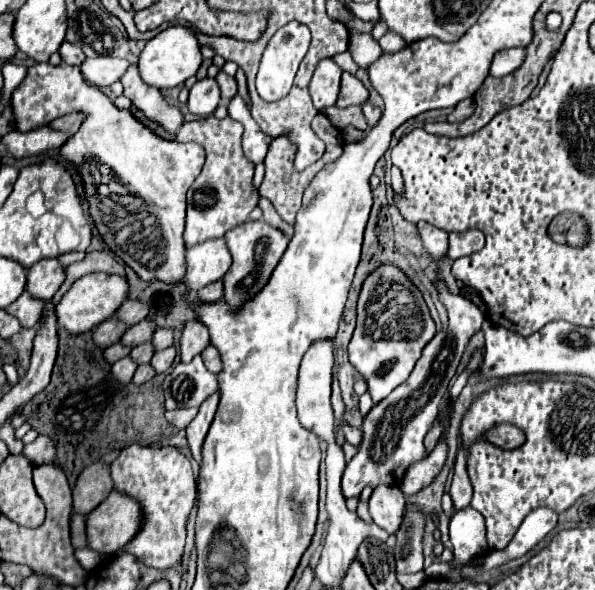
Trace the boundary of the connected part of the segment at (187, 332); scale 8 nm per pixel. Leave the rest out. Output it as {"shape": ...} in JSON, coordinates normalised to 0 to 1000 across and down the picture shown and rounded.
{"shape":[[[319,542],[309,549],[306,556],[306,569],[303,569],[303,610],[306,614],[319,614],[329,600],[336,600],[346,586],[353,583],[353,569],[350,569],[350,556],[333,546],[333,542]]]}

